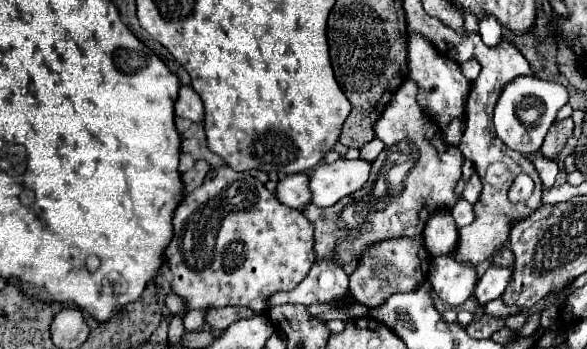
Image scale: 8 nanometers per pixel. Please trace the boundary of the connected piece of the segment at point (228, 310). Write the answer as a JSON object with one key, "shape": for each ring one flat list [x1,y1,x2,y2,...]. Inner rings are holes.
{"shape":[[221,307,221,309,207,309,205,311,205,323,213,331,223,331,237,319,239,319,237,307]]}

